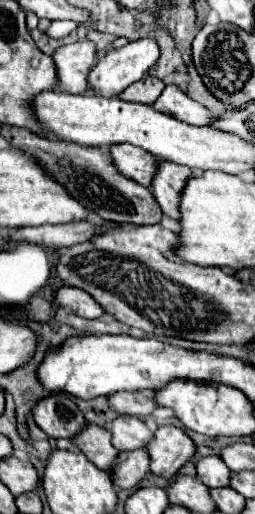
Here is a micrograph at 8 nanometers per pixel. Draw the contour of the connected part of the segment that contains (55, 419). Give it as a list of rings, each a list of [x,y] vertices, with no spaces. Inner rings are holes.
[[[66,393],[50,395],[36,403],[34,421],[52,439],[74,439],[86,425],[86,419],[78,405]]]

